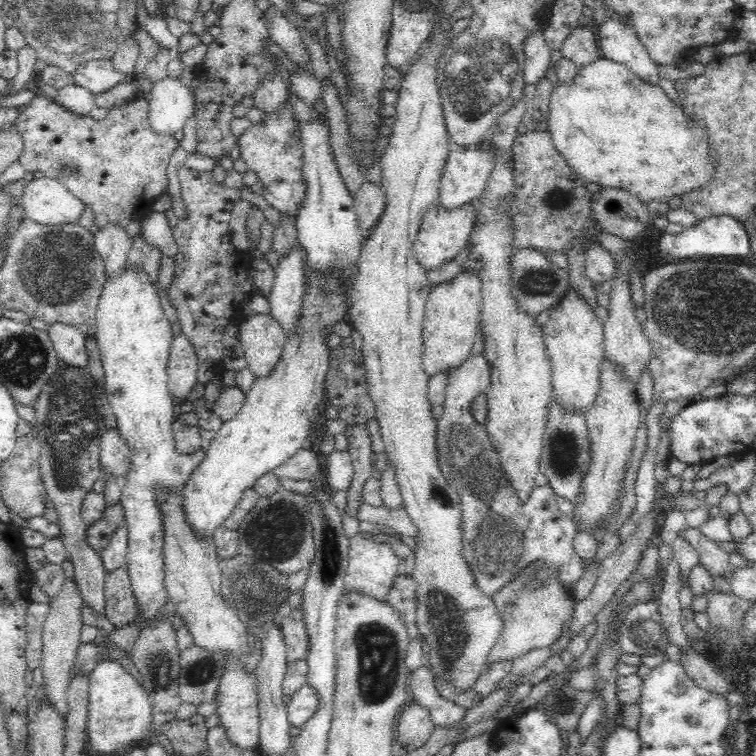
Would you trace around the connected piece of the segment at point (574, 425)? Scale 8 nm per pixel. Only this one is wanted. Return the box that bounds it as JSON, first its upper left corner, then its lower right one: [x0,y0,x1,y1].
[540,402,589,504]

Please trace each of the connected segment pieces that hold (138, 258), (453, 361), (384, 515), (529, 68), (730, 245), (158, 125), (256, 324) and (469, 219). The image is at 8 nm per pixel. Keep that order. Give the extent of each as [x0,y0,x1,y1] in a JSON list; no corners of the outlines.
[[127,234,163,283],[422,272,482,374],[356,503,420,539],[522,31,551,86],[659,215,750,258],[144,78,194,136],[238,314,286,378],[413,202,475,271]]

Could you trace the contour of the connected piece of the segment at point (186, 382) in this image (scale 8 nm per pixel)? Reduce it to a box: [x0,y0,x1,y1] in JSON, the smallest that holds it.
[167,336,198,402]

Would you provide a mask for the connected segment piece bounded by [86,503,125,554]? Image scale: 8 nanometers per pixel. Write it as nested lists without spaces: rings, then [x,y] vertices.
[[[120,503],[107,505],[98,522],[86,525],[86,543],[100,554],[122,520],[125,520],[122,505]]]

